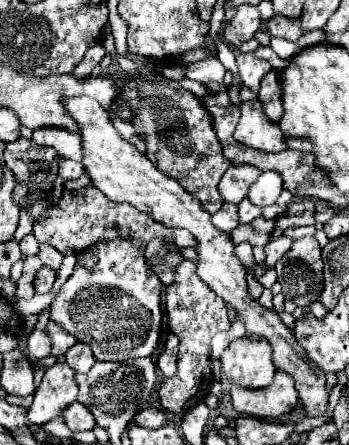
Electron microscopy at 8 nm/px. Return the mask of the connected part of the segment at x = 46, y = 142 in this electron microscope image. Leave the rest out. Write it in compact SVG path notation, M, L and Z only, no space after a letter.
M34 130L32 140L40 146L52 146L60 156L80 162L82 160L82 146L80 134L70 130Z

